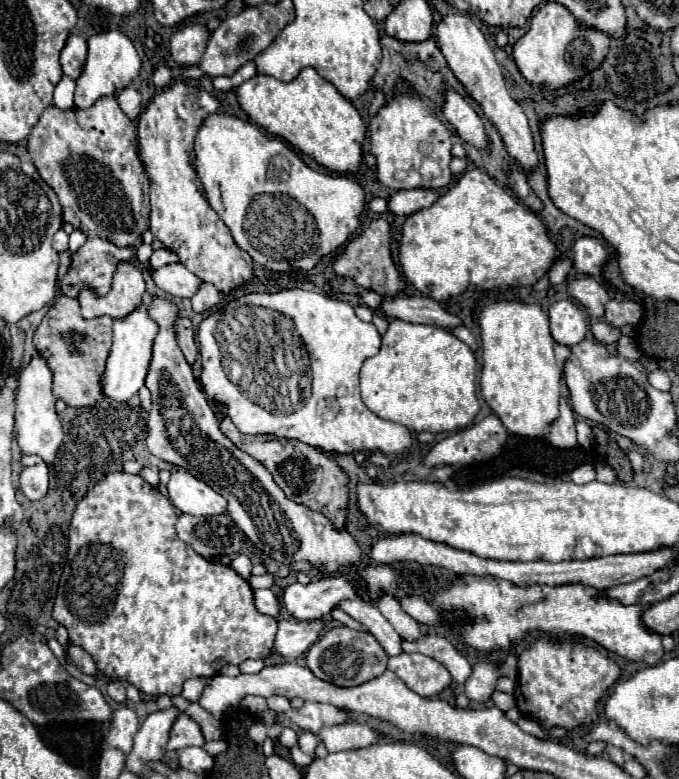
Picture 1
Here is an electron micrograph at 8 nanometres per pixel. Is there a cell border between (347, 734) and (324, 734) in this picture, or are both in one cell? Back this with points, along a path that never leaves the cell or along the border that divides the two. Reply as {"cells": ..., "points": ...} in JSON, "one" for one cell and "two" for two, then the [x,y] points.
{"cells":"one","points":[[337,738]]}

